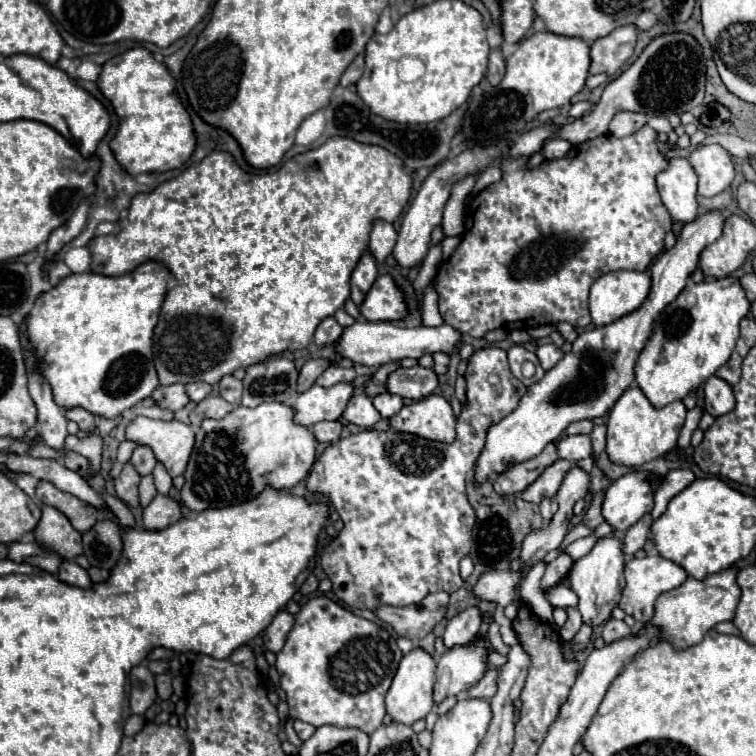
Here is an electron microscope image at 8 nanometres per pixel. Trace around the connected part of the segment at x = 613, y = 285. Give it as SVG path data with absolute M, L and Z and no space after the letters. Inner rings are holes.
M616 270L600 276L590 290L590 314L594 326L606 326L642 306L650 294L648 272Z

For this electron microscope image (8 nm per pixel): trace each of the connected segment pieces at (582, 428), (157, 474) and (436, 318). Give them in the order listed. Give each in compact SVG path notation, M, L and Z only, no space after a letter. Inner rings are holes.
M580 420L580 422L570 424L568 430L566 430L566 434L570 434L570 436L574 436L574 434L590 434L592 428L594 428L594 424L590 420Z
M156 464L156 468L154 468L152 476L154 476L154 484L156 484L156 490L158 490L160 494L168 496L168 494L170 494L170 486L172 486L172 478L170 478L168 470L166 470L162 464Z
M426 288L424 306L422 306L422 324L424 326L440 326L444 320L438 312L438 296L434 296L434 288Z

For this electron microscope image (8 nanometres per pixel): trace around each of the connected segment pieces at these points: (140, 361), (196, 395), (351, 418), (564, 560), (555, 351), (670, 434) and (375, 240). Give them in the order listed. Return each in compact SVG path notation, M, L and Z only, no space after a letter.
M146 262L134 272L116 278L90 272L70 274L56 288L36 298L34 308L26 318L26 334L32 352L36 352L38 368L50 384L54 402L60 408L70 410L80 406L94 416L116 418L156 390L158 376L152 362L152 332L166 296L168 278L170 270L164 264Z
M192 382L192 384L186 386L186 392L188 392L188 396L190 396L192 402L200 402L200 400L204 400L206 396L210 396L212 386L206 384L206 382Z
M364 392L352 394L352 398L348 400L342 416L348 422L352 422L356 426L362 426L362 428L372 428L380 420L378 410L372 406L372 400Z
M564 552L564 554L560 554L554 562L550 562L548 564L548 568L546 568L546 574L542 576L542 582L540 582L540 588L546 592L548 588L552 588L552 586L558 586L566 576L568 576L568 572L570 572L570 568L572 568L572 564L574 564L574 560Z
M544 344L544 346L540 346L538 350L536 350L536 356L538 356L538 360L540 360L540 364L542 364L542 368L544 370L550 370L552 366L556 366L556 362L564 356L564 352L556 346L556 344Z
M628 388L618 402L614 404L614 408L610 410L606 428L606 454L610 458L610 462L616 462L620 466L642 466L650 460L656 460L664 454L668 454L672 448L676 448L676 440L678 440L678 432L684 424L686 418L686 408L684 404L672 402L660 410L656 410L648 398L642 394L640 388Z
M374 220L372 222L372 234L370 234L370 252L378 262L382 262L386 256L390 256L394 244L396 244L396 230L390 222Z

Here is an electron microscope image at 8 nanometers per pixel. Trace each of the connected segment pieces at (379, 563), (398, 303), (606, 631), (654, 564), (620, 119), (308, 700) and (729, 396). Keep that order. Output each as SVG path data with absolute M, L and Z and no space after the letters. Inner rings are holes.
M494 346L472 354L464 378L468 384L466 402L456 420L458 434L452 444L422 444L420 436L396 430L364 430L330 444L314 462L306 484L308 490L326 494L344 520L336 542L330 542L320 554L320 564L332 580L332 590L344 604L360 610L374 610L382 604L408 606L430 592L444 590L450 594L462 586L458 562L470 552L474 526L474 510L466 498L466 476L484 448L488 428L510 414L526 394L526 386L510 372L506 352Z
M382 274L376 278L364 302L360 304L360 314L368 322L398 320L406 316L404 294L396 288L394 280L388 274Z
M610 618L606 624L604 624L604 628L602 628L602 638L604 638L604 642L608 644L610 640L618 640L618 636L628 636L632 630L622 622L622 620L614 620L614 618Z
M644 556L644 558L628 560L626 568L624 568L624 576L626 576L626 588L622 592L618 606L626 614L630 614L638 624L648 622L654 616L654 604L662 592L678 588L688 578L688 574L678 564L674 564L662 556Z
M620 112L610 122L610 134L612 136L618 136L618 138L630 136L638 128L642 128L646 124L646 120L648 120L648 116L646 114L640 114L640 112Z
M326 596L310 598L296 614L296 624L290 630L284 648L278 652L276 670L280 674L280 686L286 692L286 702L290 708L290 718L308 722L312 726L334 724L340 728L354 726L366 734L374 732L386 716L384 696L392 684L394 672L402 658L400 648L392 634L388 634L378 624L354 616Z
M710 376L704 384L704 402L706 402L706 412L712 414L714 418L732 412L736 404L732 386L718 376Z

